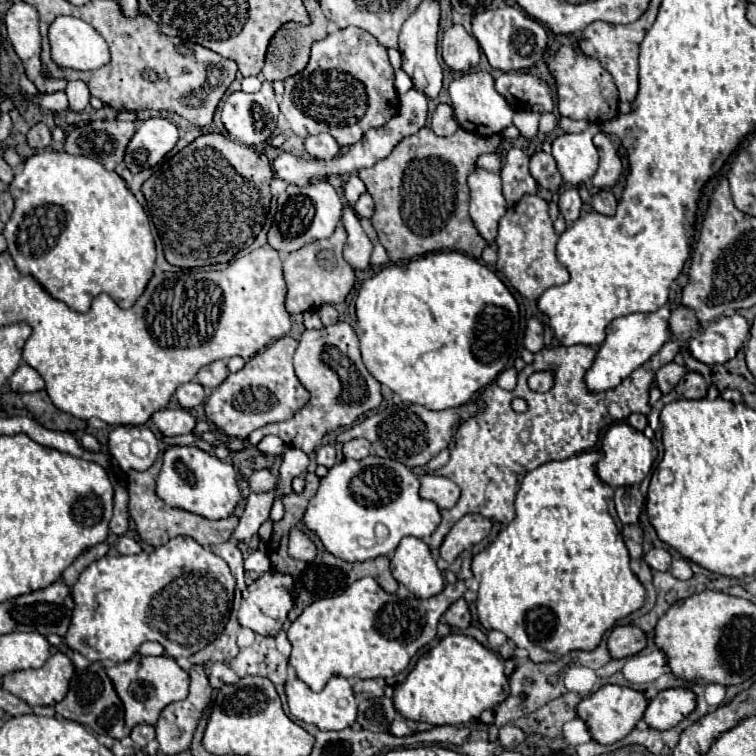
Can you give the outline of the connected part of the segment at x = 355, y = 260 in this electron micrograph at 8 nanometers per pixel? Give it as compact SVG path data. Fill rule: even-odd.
M344 206L344 212L342 212L342 226L346 228L346 234L348 234L348 240L344 244L346 252L344 252L344 258L346 262L352 266L352 268L358 268L358 270L366 270L370 266L370 254L372 254L372 242L370 238L364 234L362 226L358 224L356 216L352 214L352 210L348 206Z

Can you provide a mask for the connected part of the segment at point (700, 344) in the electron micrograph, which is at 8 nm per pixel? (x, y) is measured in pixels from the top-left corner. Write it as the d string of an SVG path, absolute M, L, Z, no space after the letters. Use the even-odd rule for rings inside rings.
M734 314L706 324L688 340L692 356L704 364L724 364L736 356L750 334L750 324L744 316Z

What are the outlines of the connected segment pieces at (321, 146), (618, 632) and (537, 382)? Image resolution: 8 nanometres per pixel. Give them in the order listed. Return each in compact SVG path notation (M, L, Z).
M314 134L314 136L308 136L304 140L304 146L306 146L306 152L312 158L330 160L330 158L334 158L334 156L340 154L340 146L338 146L338 142L334 142L334 138L330 134Z
M616 626L606 644L612 658L628 658L644 650L646 634L636 626Z
M532 374L532 376L528 378L528 384L530 384L532 390L546 392L546 390L550 390L550 386L552 386L552 378L550 378L550 374Z

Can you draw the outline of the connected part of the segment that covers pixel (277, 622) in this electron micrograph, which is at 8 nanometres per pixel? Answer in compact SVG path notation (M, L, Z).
M276 570L264 572L256 582L252 582L242 592L242 602L238 610L238 622L242 628L250 628L252 632L260 636L276 636L282 630L282 624L286 622L286 616L290 608L294 606L292 598L292 578L288 574L278 574Z

